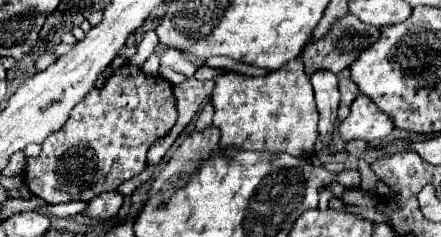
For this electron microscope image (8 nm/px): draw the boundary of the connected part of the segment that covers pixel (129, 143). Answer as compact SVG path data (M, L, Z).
M123 66L117 72L113 72L107 82L101 88L93 88L83 102L71 110L69 120L61 130L51 134L41 144L41 154L37 158L27 160L23 182L31 190L33 196L49 202L49 204L61 204L71 200L83 200L89 202L101 192L117 190L117 186L137 174L143 172L147 166L145 156L149 146L163 138L175 124L177 110L175 110L175 98L171 84L163 80L161 76L145 76L137 66Z

